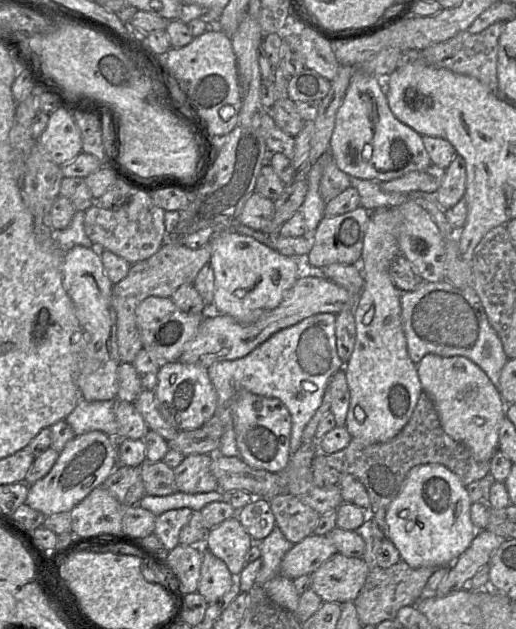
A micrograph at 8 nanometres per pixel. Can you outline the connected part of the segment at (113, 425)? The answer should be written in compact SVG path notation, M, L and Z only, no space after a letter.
M117 399L108 401L79 401L75 409L65 418L75 436L90 431L101 431L114 439L118 438L118 424L115 416Z

